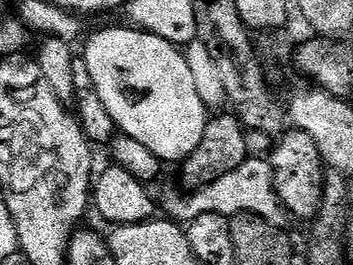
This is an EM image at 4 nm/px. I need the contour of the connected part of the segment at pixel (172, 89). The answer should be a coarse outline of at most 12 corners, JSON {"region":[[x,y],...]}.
{"region":[[162,33],[88,40],[101,104],[160,162],[205,136],[187,55]]}

